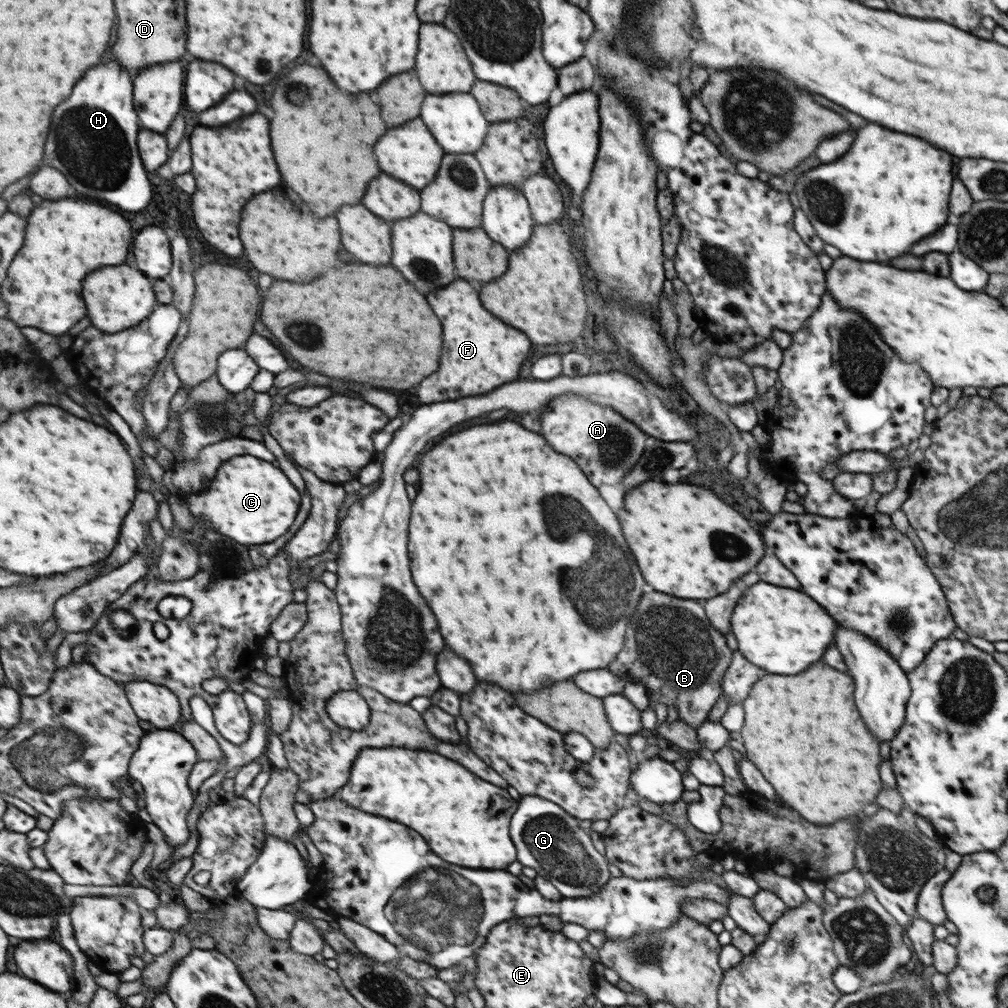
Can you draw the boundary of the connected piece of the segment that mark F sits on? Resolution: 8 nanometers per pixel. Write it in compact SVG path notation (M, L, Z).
M465 280L433 290L433 294L429 294L429 302L433 302L437 318L445 322L445 354L441 354L441 370L437 370L437 374L429 374L429 378L425 378L417 388L421 404L487 394L517 378L521 362L531 348L527 336L483 310L477 300L477 292Z

